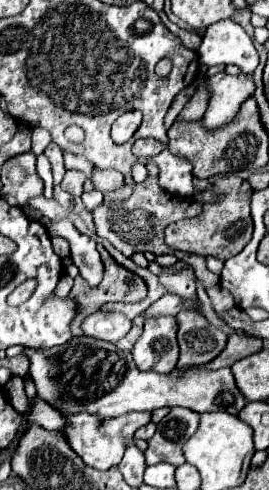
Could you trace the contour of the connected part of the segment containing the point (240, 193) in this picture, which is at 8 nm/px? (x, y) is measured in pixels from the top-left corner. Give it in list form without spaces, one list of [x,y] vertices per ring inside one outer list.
[[[235,175],[220,176],[211,185],[215,191],[225,193],[225,197],[217,205],[203,205],[203,213],[197,219],[181,219],[171,223],[165,229],[165,243],[173,249],[195,253],[195,255],[213,255],[219,261],[227,261],[237,255],[253,233],[253,221],[249,215],[249,193],[251,187],[247,181],[237,181]]]

